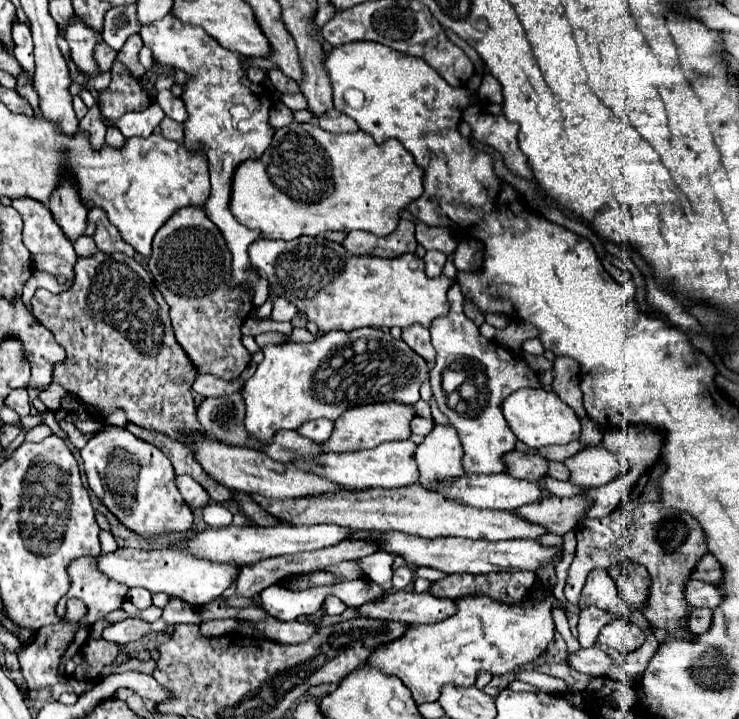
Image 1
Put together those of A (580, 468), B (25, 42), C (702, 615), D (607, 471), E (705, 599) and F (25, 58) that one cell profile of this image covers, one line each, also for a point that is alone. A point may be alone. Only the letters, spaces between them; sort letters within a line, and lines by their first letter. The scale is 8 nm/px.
A D
B F
C
E

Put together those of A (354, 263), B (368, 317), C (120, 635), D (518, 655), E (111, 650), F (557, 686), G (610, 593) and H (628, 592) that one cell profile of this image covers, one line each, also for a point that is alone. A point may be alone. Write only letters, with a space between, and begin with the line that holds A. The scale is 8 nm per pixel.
A B
C
D
E
F
G
H

